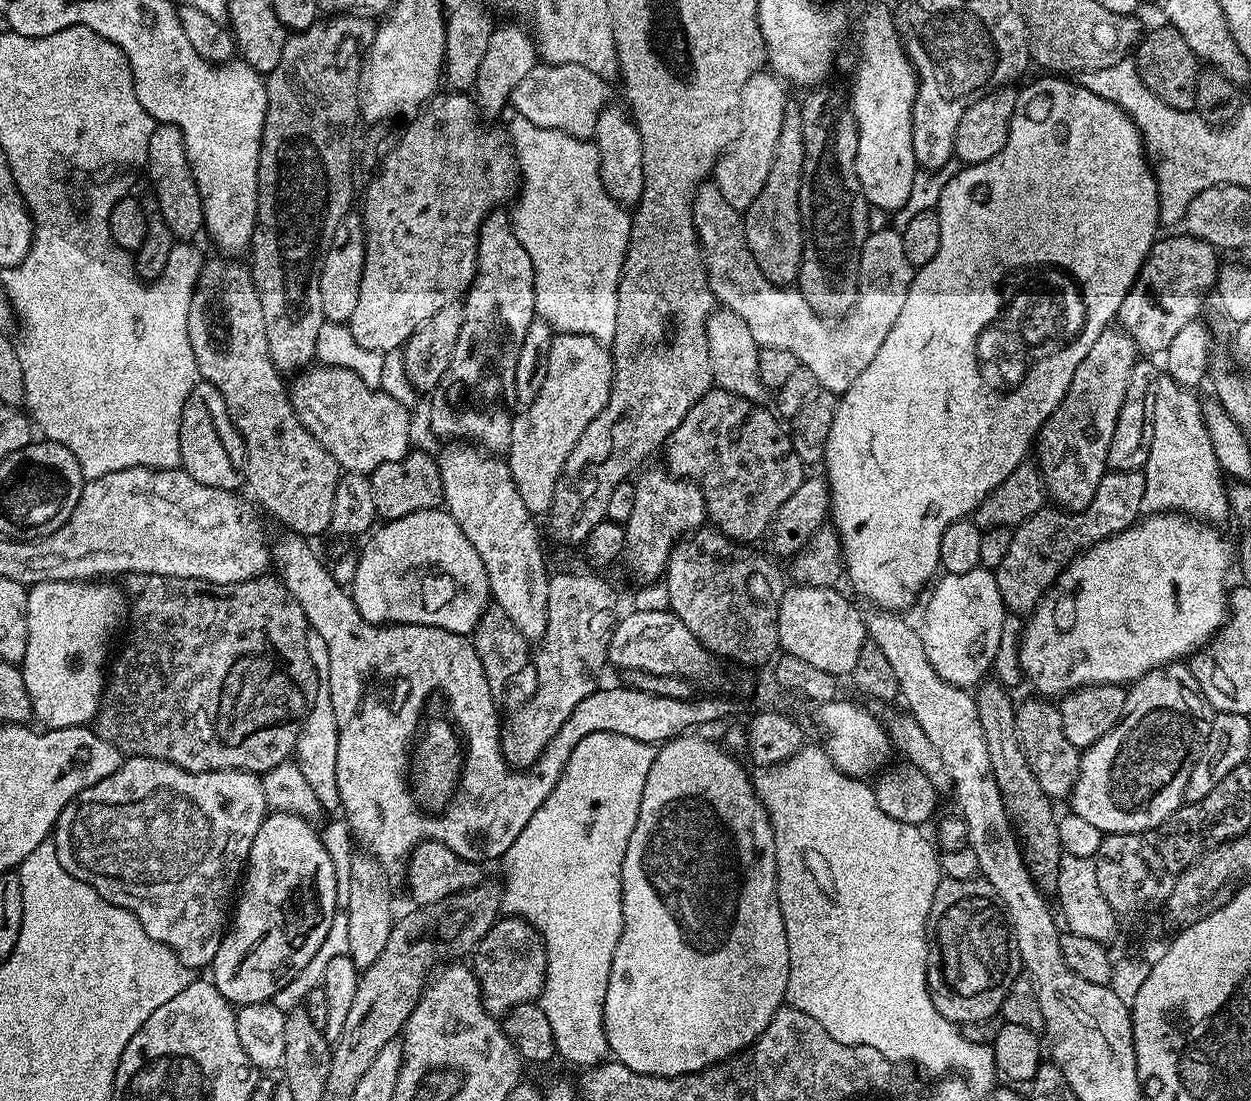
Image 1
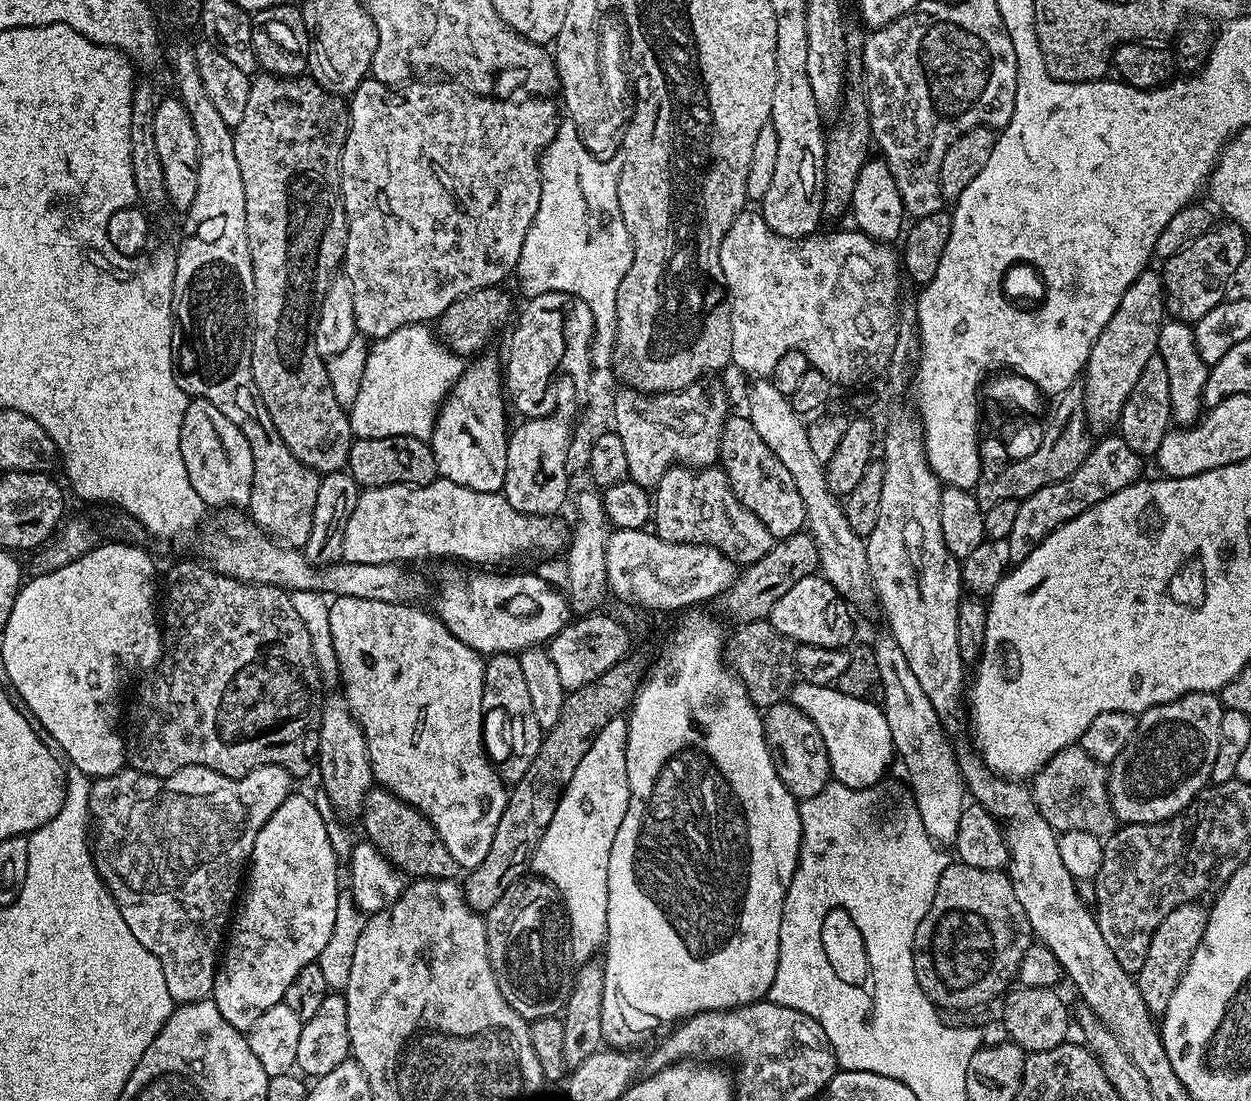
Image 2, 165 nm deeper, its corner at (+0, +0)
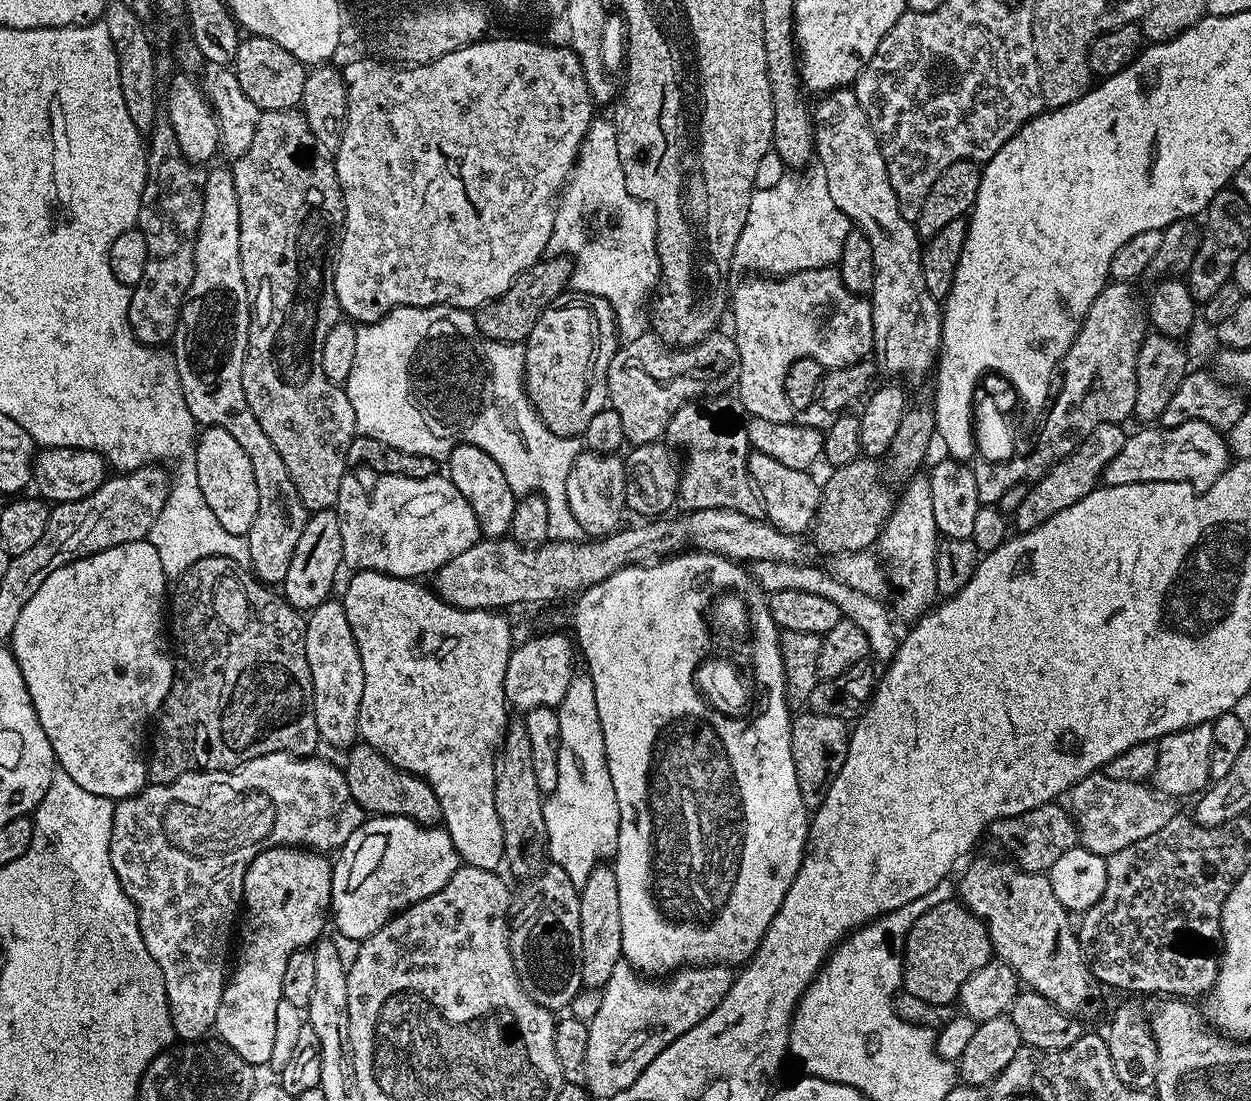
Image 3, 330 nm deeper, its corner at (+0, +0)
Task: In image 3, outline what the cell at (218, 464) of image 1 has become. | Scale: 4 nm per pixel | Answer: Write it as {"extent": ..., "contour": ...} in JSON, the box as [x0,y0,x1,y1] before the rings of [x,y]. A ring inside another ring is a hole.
{"extent":[194,426,258,536],"contour":[[[208,426],[197,435],[194,455],[198,486],[202,486],[202,498],[206,498],[206,506],[214,510],[214,518],[218,518],[218,523],[230,530],[230,534],[247,536],[250,526],[254,526],[254,514],[258,514],[258,485],[254,483],[254,469],[250,467],[250,458],[246,458],[246,450],[242,450],[242,446],[238,446],[237,440],[226,430]]]}

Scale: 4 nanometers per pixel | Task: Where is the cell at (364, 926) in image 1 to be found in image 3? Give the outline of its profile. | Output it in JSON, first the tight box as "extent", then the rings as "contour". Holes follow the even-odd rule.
{"extent":[304,598,364,750],"contour":[[[330,598],[307,613],[304,626],[306,642],[306,662],[312,675],[312,701],[314,702],[314,722],[318,726],[318,734],[325,745],[347,750],[357,743],[360,734],[360,707],[362,706],[362,686],[364,671],[362,658],[358,654],[358,646],[354,642],[354,630],[350,630],[350,618],[346,618],[346,610],[339,599]]]}

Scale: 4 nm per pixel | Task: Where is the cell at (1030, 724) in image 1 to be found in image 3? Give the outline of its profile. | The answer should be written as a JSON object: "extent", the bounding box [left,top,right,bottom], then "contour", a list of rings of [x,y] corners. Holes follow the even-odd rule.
{"extent":[1066,771,1178,858],"contour":[[[1103,771],[1091,772],[1066,793],[1066,807],[1076,823],[1079,843],[1105,858],[1134,846],[1134,842],[1142,842],[1142,838],[1150,838],[1150,834],[1158,834],[1166,822],[1178,815],[1176,804],[1177,797],[1165,796],[1147,783],[1118,782],[1118,778],[1105,776]]]}

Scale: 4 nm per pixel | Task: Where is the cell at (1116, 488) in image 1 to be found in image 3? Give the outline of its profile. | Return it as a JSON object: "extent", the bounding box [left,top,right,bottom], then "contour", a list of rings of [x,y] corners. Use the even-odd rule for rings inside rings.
{"extent":[1014,424,1126,533],"contour":[[[1100,424],[1085,440],[1080,441],[1067,456],[1056,461],[1043,476],[1029,487],[1022,506],[1018,506],[1014,517],[1014,528],[1017,533],[1029,532],[1042,522],[1054,518],[1058,510],[1066,510],[1066,506],[1074,506],[1086,494],[1090,494],[1101,483],[1106,466],[1118,458],[1126,439],[1125,429],[1119,424]]]}

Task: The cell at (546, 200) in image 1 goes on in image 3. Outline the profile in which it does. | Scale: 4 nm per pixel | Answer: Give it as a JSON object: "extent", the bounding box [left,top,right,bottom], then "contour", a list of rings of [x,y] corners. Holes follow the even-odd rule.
{"extent":[548,119,660,344],"contour":[[[593,119],[580,143],[580,154],[568,183],[564,185],[556,204],[556,217],[550,234],[548,252],[568,257],[572,261],[571,287],[578,292],[606,298],[616,315],[616,335],[621,341],[632,344],[645,331],[649,331],[650,316],[645,311],[654,289],[660,283],[660,259],[656,249],[656,212],[626,190],[622,162],[618,162],[616,125],[610,119]]]}

